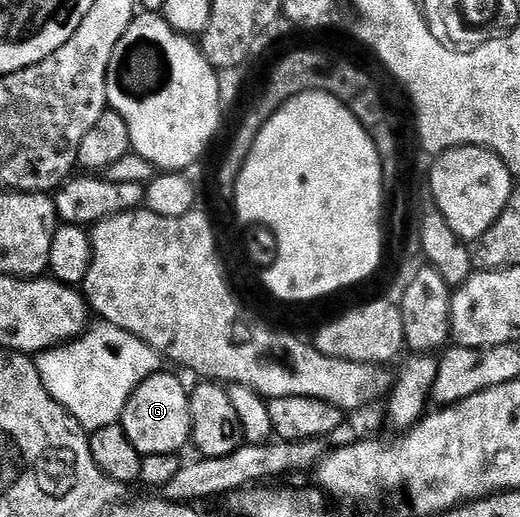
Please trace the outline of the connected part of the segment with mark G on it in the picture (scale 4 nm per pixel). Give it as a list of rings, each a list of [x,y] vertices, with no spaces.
[[[167,370],[155,372],[132,391],[120,423],[124,425],[126,438],[134,442],[141,457],[150,454],[180,454],[184,447],[189,447],[192,439],[189,395],[189,389],[184,389],[183,382],[171,376]]]

